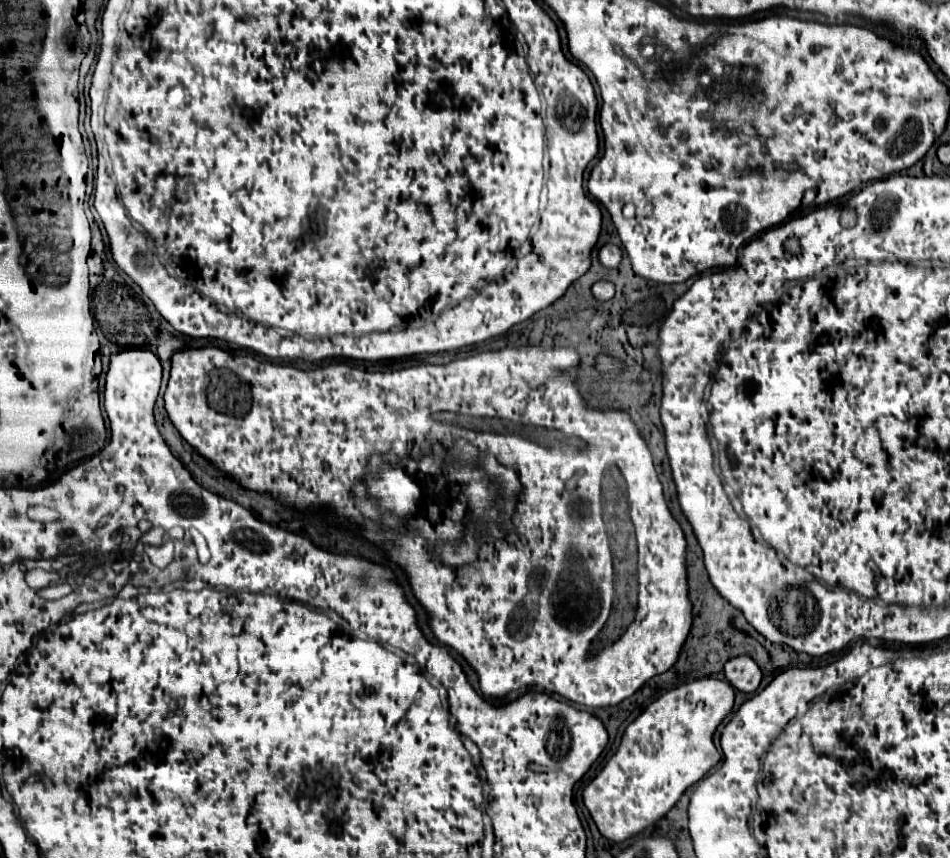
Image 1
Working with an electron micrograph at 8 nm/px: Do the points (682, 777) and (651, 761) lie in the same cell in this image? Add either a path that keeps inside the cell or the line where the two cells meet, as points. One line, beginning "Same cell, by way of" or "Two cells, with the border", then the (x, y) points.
Same cell, by way of (680, 778), (673, 773)

